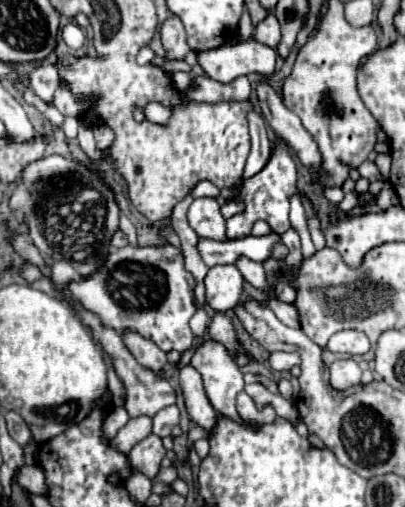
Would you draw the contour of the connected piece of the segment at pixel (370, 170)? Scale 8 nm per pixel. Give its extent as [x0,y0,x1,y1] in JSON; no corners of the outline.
[358,160,384,182]

